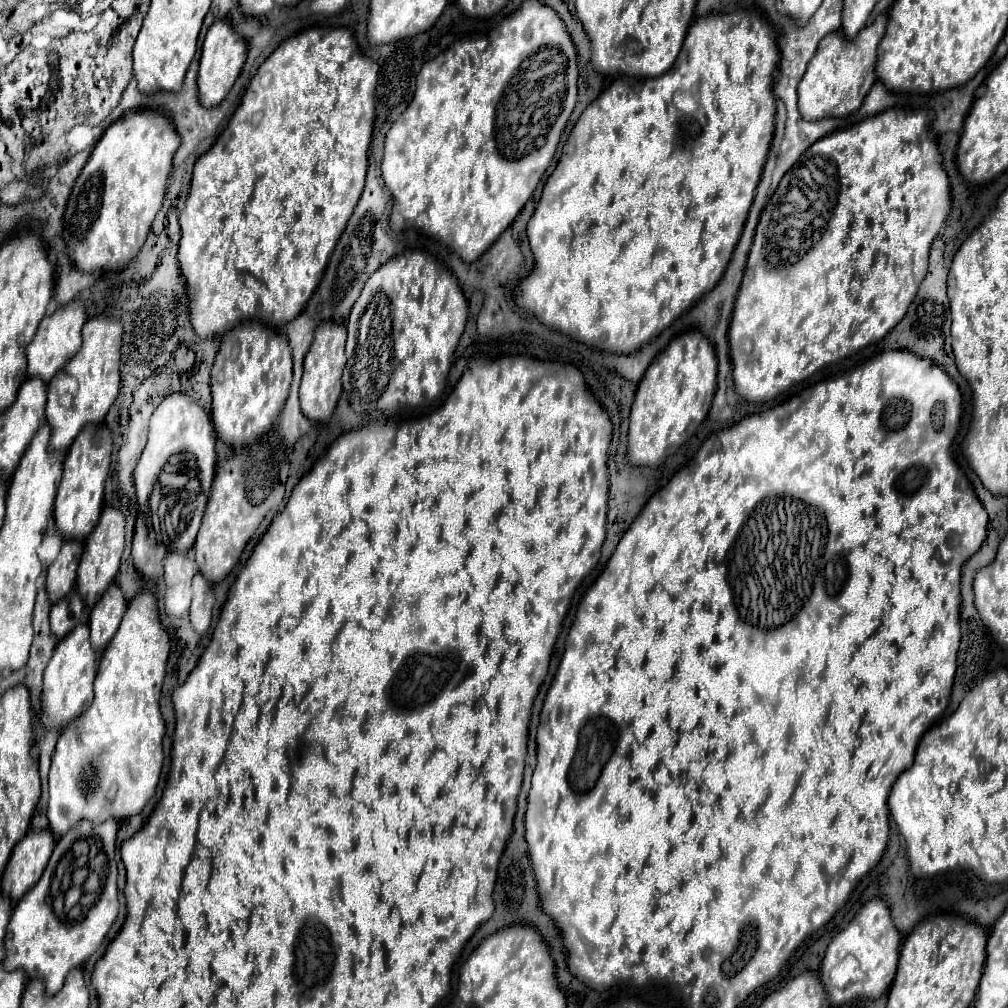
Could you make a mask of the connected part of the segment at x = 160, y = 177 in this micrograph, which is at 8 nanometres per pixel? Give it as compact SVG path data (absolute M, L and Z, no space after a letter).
M157 109L125 113L107 127L83 167L65 211L63 237L79 271L119 271L139 253L163 205L171 161L179 143L171 119Z

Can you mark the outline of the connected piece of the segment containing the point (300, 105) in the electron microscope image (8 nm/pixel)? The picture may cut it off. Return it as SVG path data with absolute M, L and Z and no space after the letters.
M311 27L305 29L283 43L269 55L269 59L257 69L255 77L251 79L237 111L233 113L227 129L219 135L215 145L197 159L193 167L191 189L185 201L185 209L179 217L181 223L181 243L179 243L179 265L181 273L187 281L189 291L189 305L191 305L191 323L199 337L223 335L227 329L235 327L243 319L253 320L255 317L266 322L271 327L283 327L293 321L303 307L307 305L309 297L313 295L315 287L319 285L323 271L327 267L329 255L339 241L345 225L361 197L367 173L367 155L375 119L375 89L377 87L379 65L374 60L361 55L355 35L349 27Z

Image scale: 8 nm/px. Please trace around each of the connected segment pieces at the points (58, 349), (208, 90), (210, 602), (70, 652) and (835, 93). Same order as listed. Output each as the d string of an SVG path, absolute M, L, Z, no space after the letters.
M73 299L71 303L59 307L53 315L47 315L33 337L33 341L27 345L27 373L31 377L41 377L45 383L49 383L69 359L73 359L81 347L81 329L87 321L87 313L83 307L83 301Z
M223 19L215 21L209 27L209 31L205 35L205 41L203 41L199 75L197 75L199 95L201 95L201 103L205 107L215 107L225 99L225 95L233 87L235 79L239 77L245 59L247 59L247 41L243 39L243 35L239 35L229 21L223 21Z
M197 573L195 579L193 579L193 603L191 603L191 609L189 609L189 617L191 617L193 629L199 635L203 635L211 625L213 605L215 605L213 585L207 579L203 579L201 573Z
M79 623L71 635L65 635L55 647L51 661L43 673L43 719L41 727L59 727L63 729L69 721L79 717L87 705L93 701L93 681L97 673L97 655L89 643L89 627Z
M881 13L871 25L867 25L855 39L845 39L839 31L821 39L815 57L809 63L799 83L799 111L805 119L817 121L823 117L845 117L857 111L875 83L875 55L877 45L885 33L887 15Z

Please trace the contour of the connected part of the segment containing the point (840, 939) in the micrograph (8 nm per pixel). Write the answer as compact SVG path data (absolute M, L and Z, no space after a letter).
M875 897L869 903L865 903L853 917L853 921L831 939L827 953L823 957L821 981L829 993L831 1003L841 1005L855 997L867 997L867 999L881 997L895 979L899 947L901 947L901 933L893 925L887 899Z

